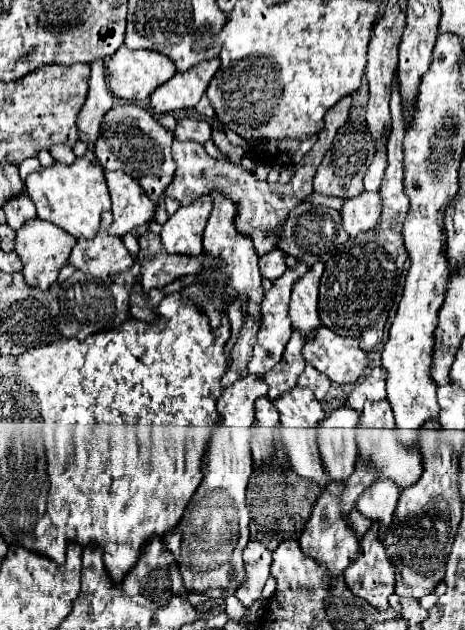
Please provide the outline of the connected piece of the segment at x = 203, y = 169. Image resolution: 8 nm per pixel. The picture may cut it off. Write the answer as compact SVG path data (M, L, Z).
M345 97L345 99L341 99L337 105L333 105L325 113L325 127L319 131L317 143L305 155L305 159L297 165L295 175L293 175L293 179L287 185L257 181L255 175L245 171L243 167L233 165L227 159L213 159L213 157L209 157L201 143L177 141L175 139L173 141L173 159L177 163L177 177L173 179L173 183L171 183L169 191L167 191L167 197L173 197L173 199L177 199L181 203L181 206L187 206L206 194L206 192L209 192L211 187L219 189L223 195L229 195L239 205L235 227L239 231L245 231L253 239L253 245L255 245L259 255L265 255L271 249L275 249L277 231L279 231L281 223L285 221L285 215L289 215L289 211L295 205L299 205L303 199L307 199L313 193L313 175L315 175L317 167L321 165L323 155L329 151L337 129L345 125L345 121L349 117L349 109L351 109L351 97Z

